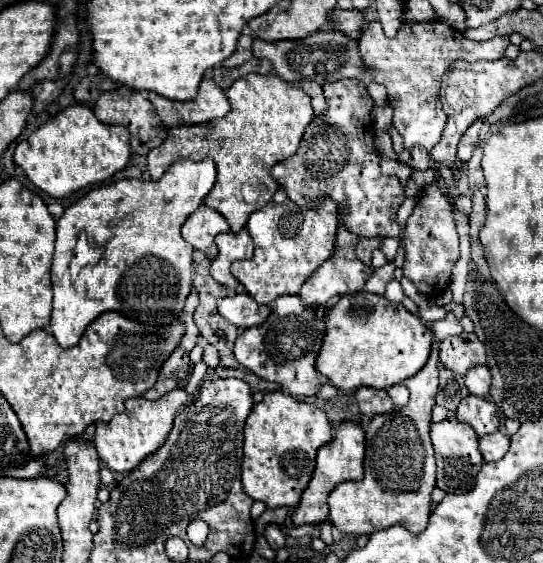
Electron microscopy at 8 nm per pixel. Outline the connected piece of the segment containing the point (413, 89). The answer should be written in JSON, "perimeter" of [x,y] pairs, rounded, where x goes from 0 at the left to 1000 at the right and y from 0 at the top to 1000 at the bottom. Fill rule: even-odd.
{"perimeter":[[[681,32],[674,36],[674,50],[667,53],[659,78],[667,107],[696,124],[692,146],[711,153],[715,160],[715,185],[726,192],[722,224],[744,245],[744,263],[759,263],[770,256],[785,266],[796,266],[803,249],[810,249],[825,210],[810,181],[810,149],[825,117],[843,103],[873,110],[917,107],[939,82],[939,67],[902,67],[891,75],[877,75],[836,53],[825,39],[803,36],[781,43],[751,39],[733,53],[726,67],[715,67],[703,53],[703,43]]]}

